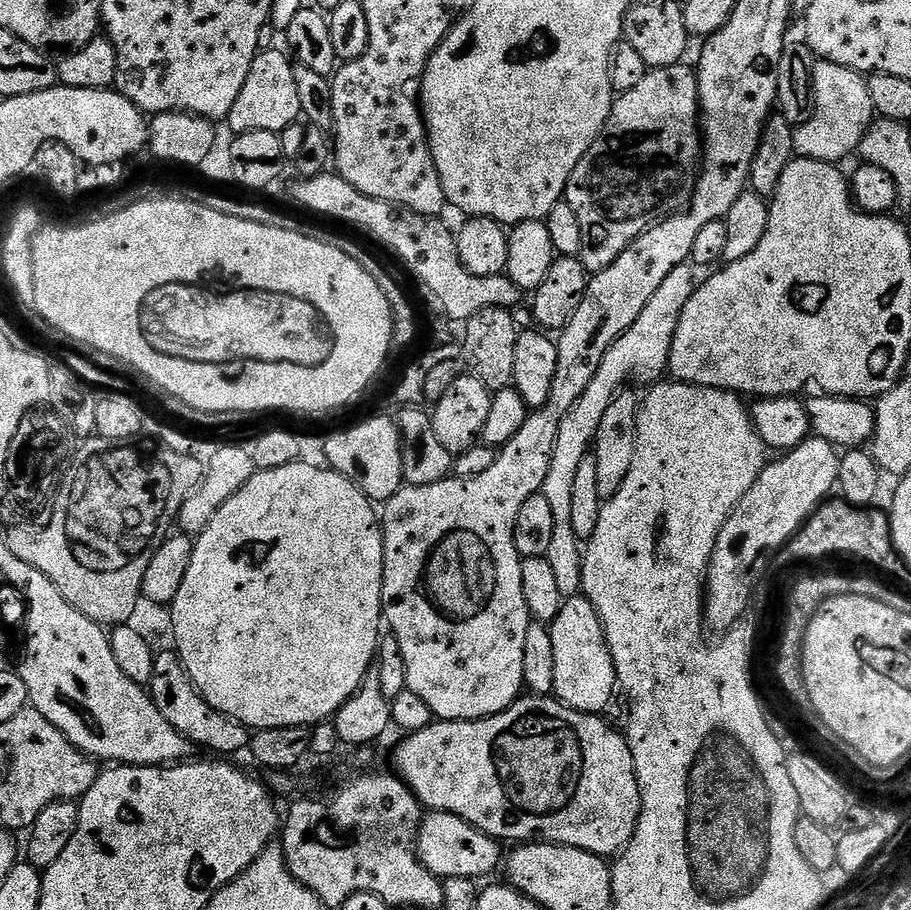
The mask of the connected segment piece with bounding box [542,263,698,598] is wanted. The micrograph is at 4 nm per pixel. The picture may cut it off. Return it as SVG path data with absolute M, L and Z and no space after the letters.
M689 263L683 264L658 286L657 293L647 302L645 310L638 314L634 326L630 326L630 330L623 332L606 349L606 358L602 358L598 374L594 374L590 386L586 386L586 394L582 394L582 398L574 402L566 418L562 418L562 426L558 426L558 438L554 442L550 470L546 470L542 494L546 502L550 502L550 511L554 513L554 539L550 541L547 558L554 570L558 590L562 590L565 598L577 595L584 582L582 541L570 526L570 489L574 486L578 466L582 466L582 458L590 455L590 449L598 434L598 426L614 397L625 391L631 385L628 384L631 380L648 386L665 375L670 358L670 346L674 342L674 330L678 330L678 318L698 287L698 279L696 280L694 274L695 269Z

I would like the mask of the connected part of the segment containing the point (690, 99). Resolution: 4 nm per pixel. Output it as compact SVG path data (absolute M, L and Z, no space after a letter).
M681 62L669 68L653 68L646 74L646 78L642 78L642 82L638 82L638 86L634 86L634 90L623 93L612 105L612 113L606 122L603 134L597 138L594 146L590 146L590 150L586 150L582 162L578 162L570 178L568 188L564 191L564 199L570 206L574 206L574 214L578 214L578 222L582 225L582 250L578 259L584 263L589 274L601 272L606 266L610 266L610 262L614 262L614 258L618 258L618 254L622 254L622 250L633 244L647 228L651 228L656 221L672 215L673 212L681 211L692 199L692 192L696 189L698 169L702 164L702 121L700 87L696 81L695 71L691 67L688 69L686 65L687 63Z

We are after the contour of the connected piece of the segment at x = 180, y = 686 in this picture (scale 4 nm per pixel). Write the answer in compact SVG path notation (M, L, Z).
M175 651L156 652L154 662L154 674L150 685L150 695L154 706L158 706L158 714L178 730L197 749L209 748L209 753L219 754L221 757L228 758L231 752L240 752L249 747L250 730L244 724L240 724L234 718L214 710L206 698L192 685L192 679L188 677L184 664L180 661L179 655Z

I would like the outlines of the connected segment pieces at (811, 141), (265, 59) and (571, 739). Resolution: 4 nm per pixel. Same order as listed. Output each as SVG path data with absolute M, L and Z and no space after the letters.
M820 60L812 73L812 113L808 121L794 131L794 150L796 156L806 160L826 160L841 162L848 155L855 153L874 122L870 90L867 79L861 73L846 66L838 66L829 60Z
M272 48L256 53L254 62L250 66L250 74L246 74L246 86L238 94L238 102L230 110L226 124L233 129L233 133L249 132L250 130L270 130L281 133L292 124L301 119L302 113L299 106L297 83L294 82L294 60L287 51Z
M521 695L520 699L505 711L486 717L485 720L441 720L433 722L426 730L418 730L403 737L404 741L396 748L395 775L399 776L408 789L420 799L425 809L434 812L449 812L462 818L470 826L492 837L493 840L507 842L543 842L565 844L578 850L586 850L595 856L615 857L623 852L634 838L640 817L640 787L636 777L636 767L627 739L620 736L599 715L575 712L552 696Z

